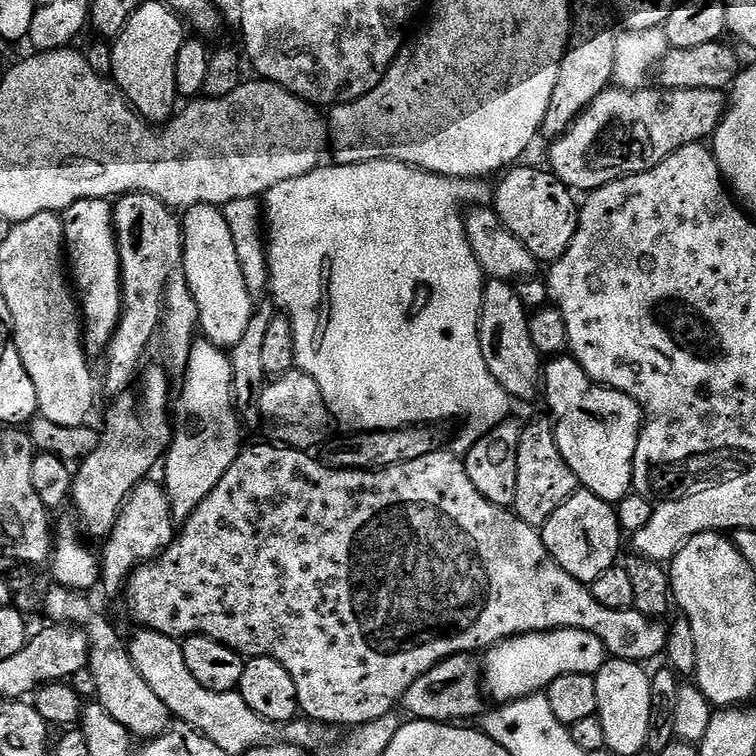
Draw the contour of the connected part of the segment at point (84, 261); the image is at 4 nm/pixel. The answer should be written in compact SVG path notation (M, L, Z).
M79 200L62 214L66 260L82 313L84 351L92 358L103 357L107 353L120 321L120 255L112 209L113 205L108 200Z

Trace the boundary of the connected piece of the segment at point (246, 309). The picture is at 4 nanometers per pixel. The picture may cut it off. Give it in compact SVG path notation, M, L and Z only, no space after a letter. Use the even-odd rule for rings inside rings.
M195 204L183 209L184 230L184 273L198 306L199 331L203 339L230 350L242 342L246 326L254 311L254 298L246 290L246 280L242 278L242 265L234 250L234 238L230 226L226 226L223 211L215 204Z

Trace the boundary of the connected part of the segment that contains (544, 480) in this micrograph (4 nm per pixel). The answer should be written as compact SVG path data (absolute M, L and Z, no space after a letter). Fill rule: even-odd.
M525 423L520 429L518 442L518 486L514 511L519 520L537 530L543 529L550 514L554 514L554 510L558 510L558 506L578 490L574 470L570 470L566 458L562 458L562 450L558 450L556 433L545 424Z

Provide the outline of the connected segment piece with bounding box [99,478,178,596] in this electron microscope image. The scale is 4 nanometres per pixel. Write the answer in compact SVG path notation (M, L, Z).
M149 478L141 484L136 484L134 490L126 498L126 502L120 508L118 518L114 522L112 532L103 541L104 556L99 557L100 578L102 588L110 595L116 596L125 591L126 581L135 568L155 560L165 548L172 545L172 541L178 532L177 521L172 518L170 502L164 493L163 483Z

